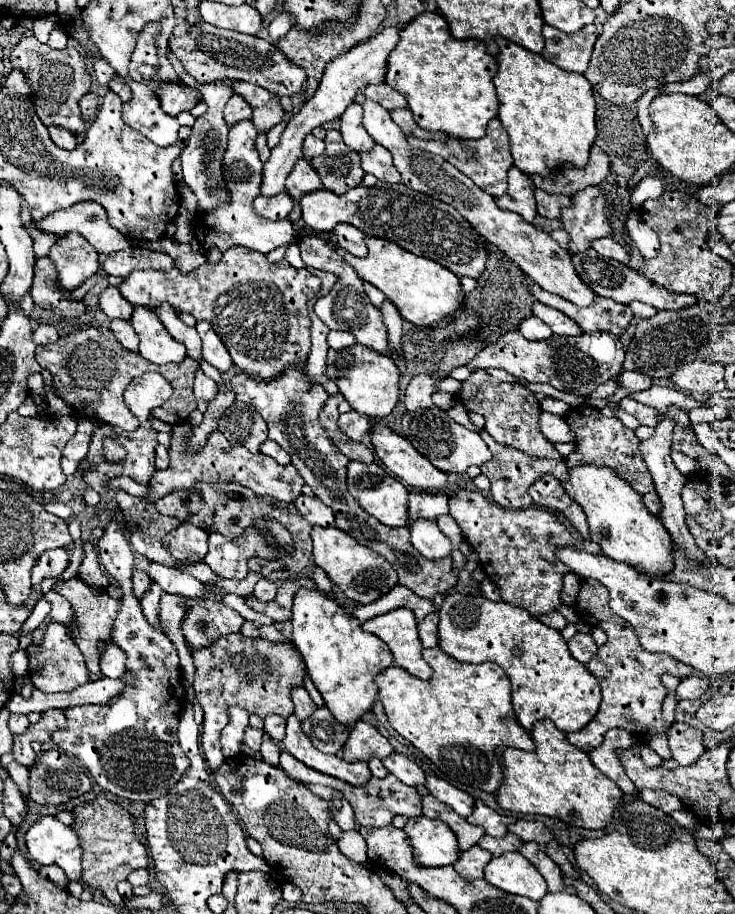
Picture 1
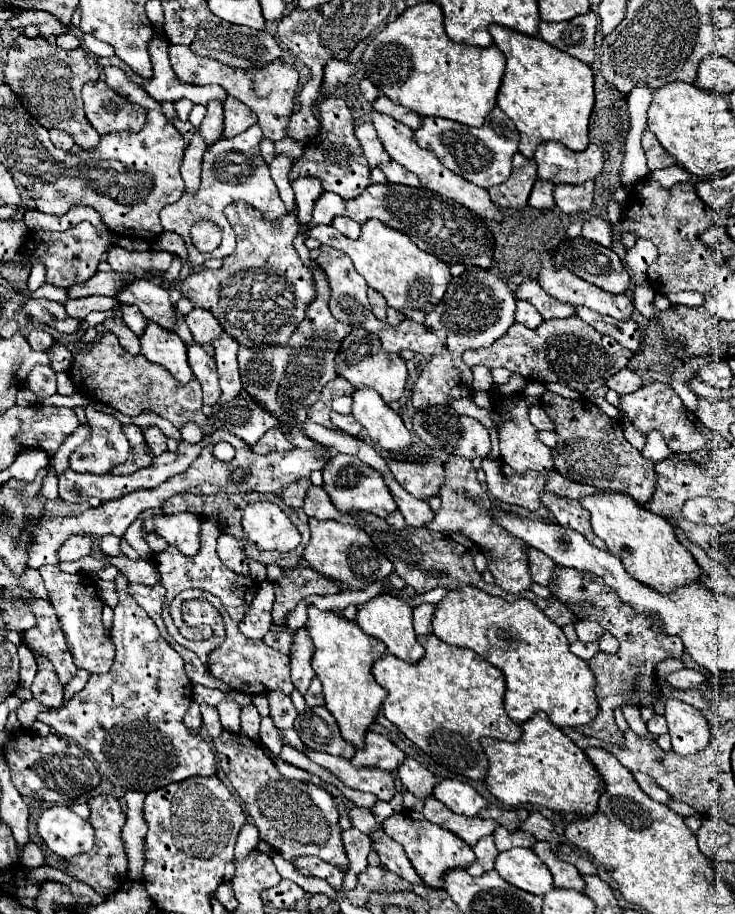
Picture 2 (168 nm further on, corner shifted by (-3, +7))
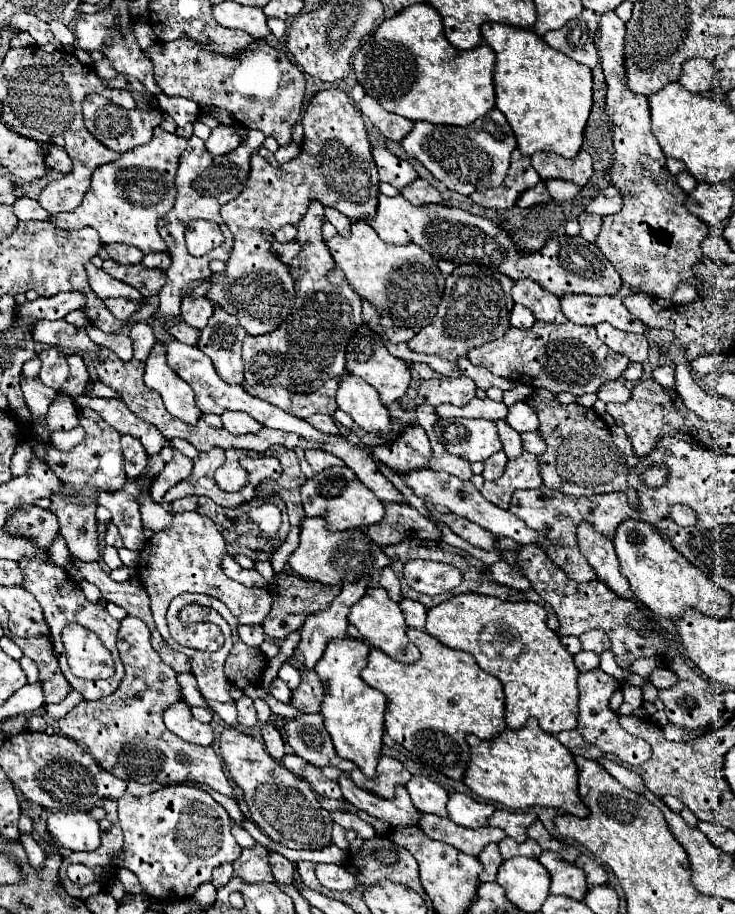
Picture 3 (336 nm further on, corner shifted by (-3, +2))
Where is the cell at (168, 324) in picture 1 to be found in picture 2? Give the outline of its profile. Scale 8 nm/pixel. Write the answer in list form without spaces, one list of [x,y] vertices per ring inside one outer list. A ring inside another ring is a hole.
[[[140,280],[140,282],[132,282],[132,286],[128,286],[128,290],[124,290],[124,294],[118,294],[116,298],[122,304],[136,304],[148,320],[174,332],[174,328],[178,324],[176,308],[170,302],[166,288],[162,288],[150,280]]]

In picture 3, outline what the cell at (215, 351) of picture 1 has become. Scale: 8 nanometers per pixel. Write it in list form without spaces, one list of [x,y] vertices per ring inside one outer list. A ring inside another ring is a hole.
[[[184,295],[180,309],[182,309],[184,321],[188,321],[196,329],[204,329],[214,311],[214,305],[206,297],[190,299],[190,295]]]

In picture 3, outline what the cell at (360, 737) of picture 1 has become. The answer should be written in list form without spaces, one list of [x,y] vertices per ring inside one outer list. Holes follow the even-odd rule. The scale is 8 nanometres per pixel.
[[[386,755],[380,757],[376,771],[378,771],[376,779],[366,779],[360,769],[354,769],[350,773],[350,779],[354,781],[356,787],[360,787],[364,791],[370,791],[370,793],[374,793],[378,797],[384,797],[384,799],[392,799],[394,789],[398,785],[406,785],[412,777],[400,761],[396,761],[392,757],[386,757]]]

